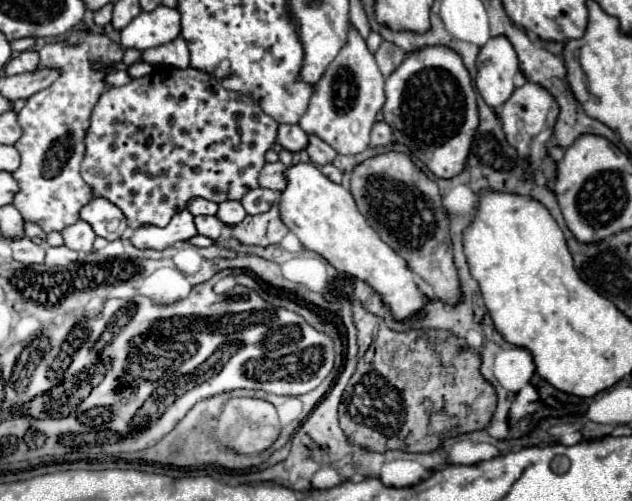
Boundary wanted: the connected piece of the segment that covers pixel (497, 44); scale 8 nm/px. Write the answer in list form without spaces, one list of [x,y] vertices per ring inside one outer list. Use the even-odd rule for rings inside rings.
[[[504,36],[490,38],[488,44],[480,48],[476,68],[478,68],[476,88],[484,98],[484,102],[496,110],[514,92],[518,56],[512,44]]]

